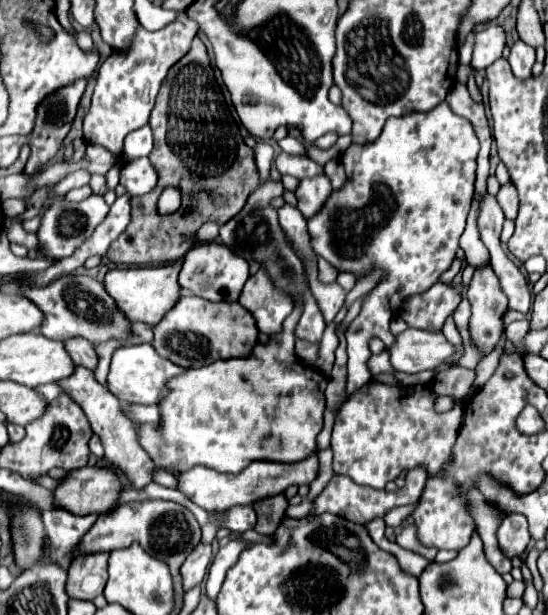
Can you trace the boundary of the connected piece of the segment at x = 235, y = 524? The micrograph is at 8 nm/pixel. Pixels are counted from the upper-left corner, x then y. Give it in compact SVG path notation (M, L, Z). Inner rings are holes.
M232 506L226 512L216 512L220 528L234 532L246 532L256 524L256 512L252 506Z

